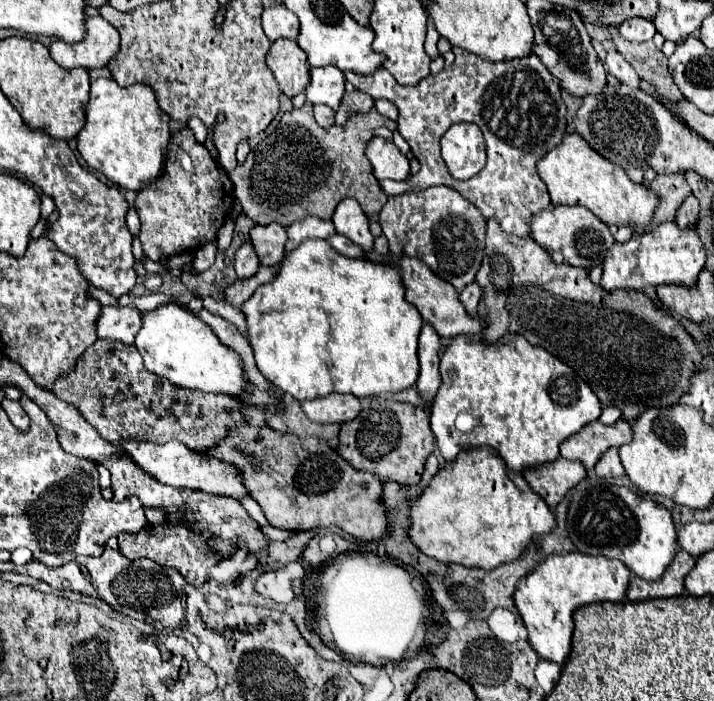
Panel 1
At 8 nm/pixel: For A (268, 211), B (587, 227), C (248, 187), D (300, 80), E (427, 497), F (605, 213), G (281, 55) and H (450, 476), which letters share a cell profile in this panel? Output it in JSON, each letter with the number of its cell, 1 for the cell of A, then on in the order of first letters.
{"A":1,"B":2,"C":1,"D":3,"E":4,"F":5,"G":3,"H":4}

